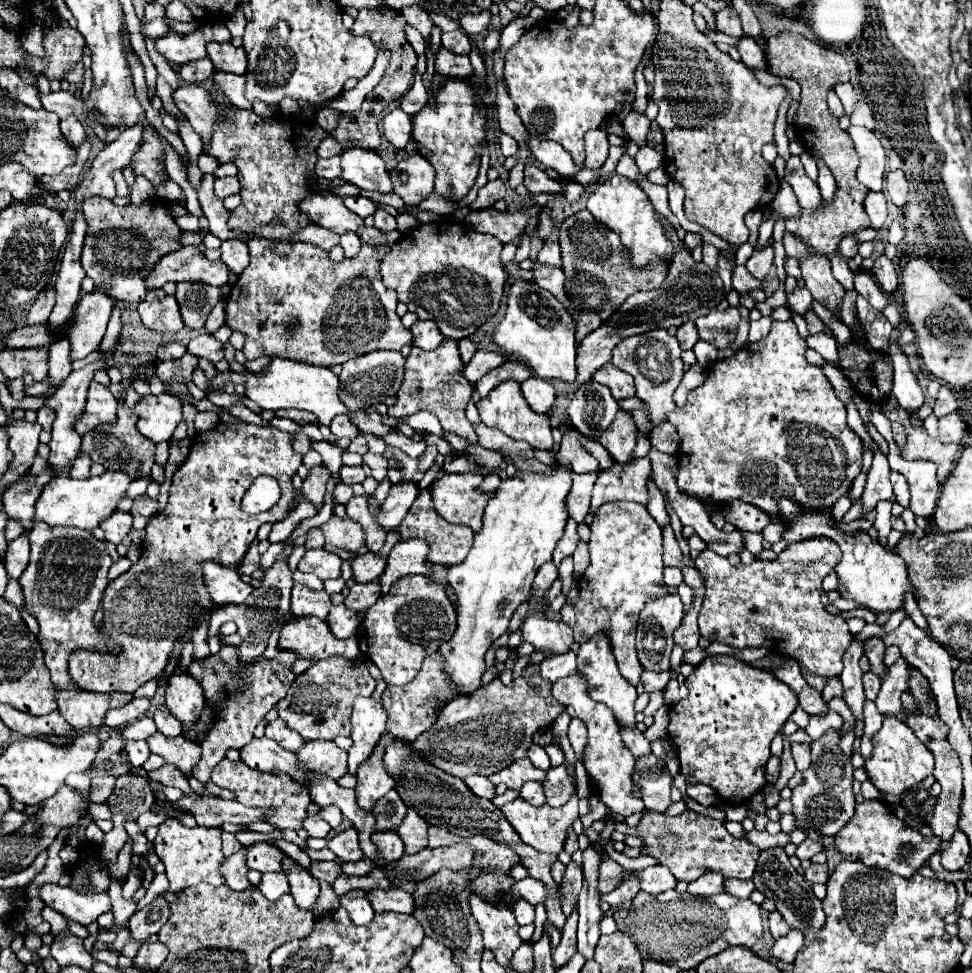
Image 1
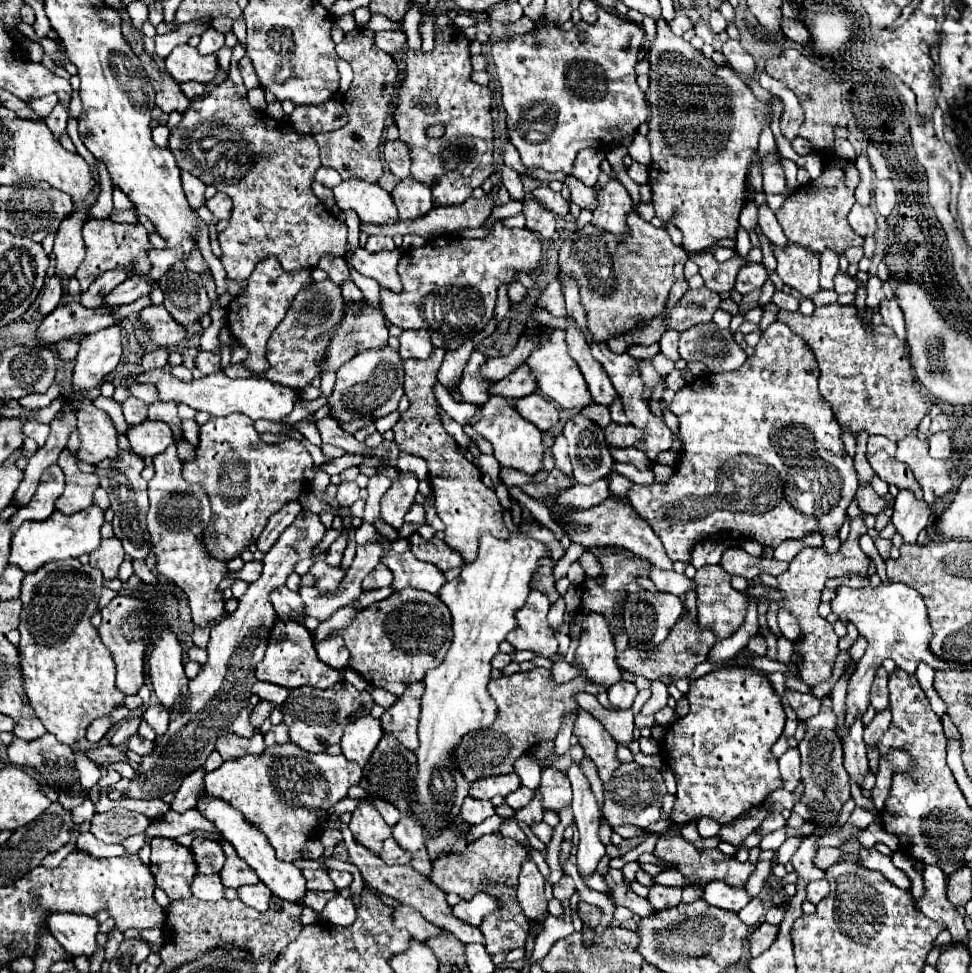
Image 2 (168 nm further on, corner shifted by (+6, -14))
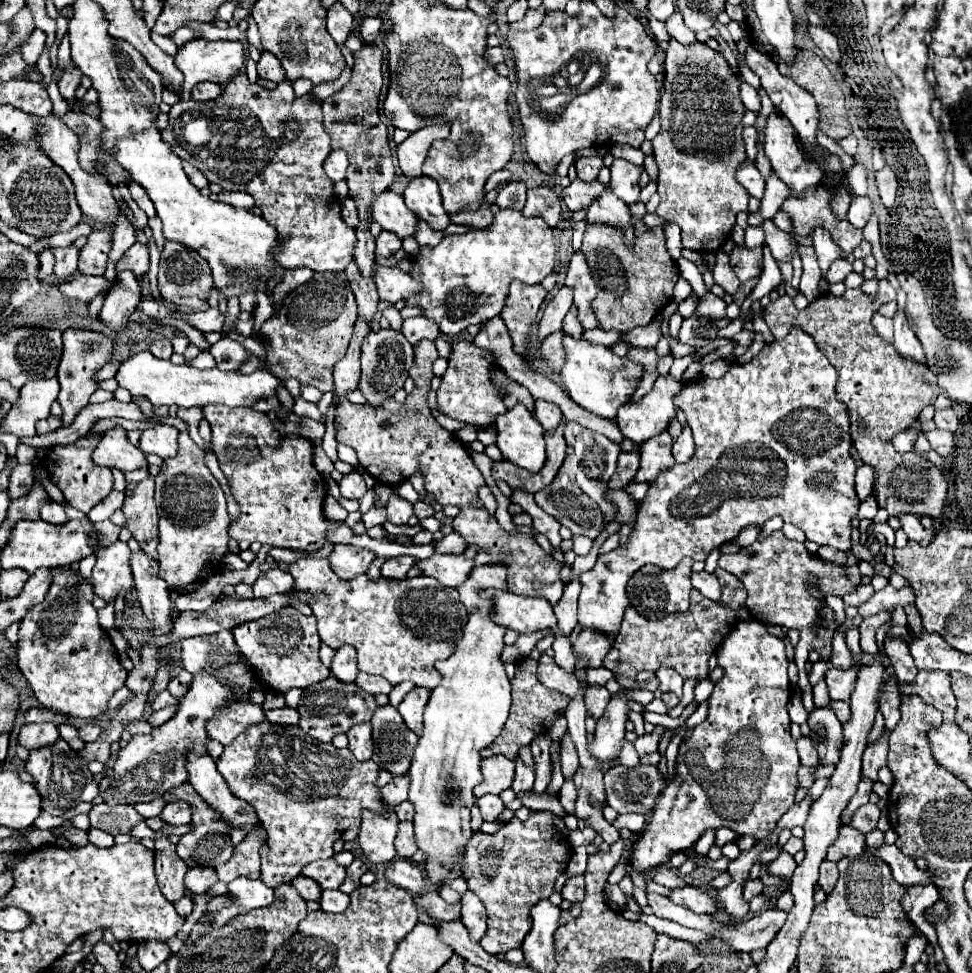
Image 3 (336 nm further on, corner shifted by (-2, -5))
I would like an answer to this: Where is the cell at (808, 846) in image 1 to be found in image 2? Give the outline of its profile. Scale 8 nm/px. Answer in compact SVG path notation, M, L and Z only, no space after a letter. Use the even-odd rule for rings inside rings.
M820 848L818 850L818 854L816 854L816 858L814 858L814 864L820 868L820 870L826 870L828 866L832 866L832 864L836 864L838 860L842 860L842 856L844 856L844 852L840 850L840 848Z

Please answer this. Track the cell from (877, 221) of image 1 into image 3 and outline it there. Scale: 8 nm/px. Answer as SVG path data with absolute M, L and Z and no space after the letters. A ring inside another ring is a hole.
M854 197L852 203L850 203L850 209L848 209L846 219L848 219L854 227L862 229L862 227L868 223L868 217L870 217L872 213L874 213L874 211L872 211L872 201L870 201L868 197Z

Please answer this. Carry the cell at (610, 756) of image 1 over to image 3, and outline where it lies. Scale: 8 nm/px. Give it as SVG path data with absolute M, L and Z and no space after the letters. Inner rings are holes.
M590 687L584 695L584 703L588 705L588 715L594 717L594 721L598 721L606 709L610 701L610 693L606 691L606 687Z

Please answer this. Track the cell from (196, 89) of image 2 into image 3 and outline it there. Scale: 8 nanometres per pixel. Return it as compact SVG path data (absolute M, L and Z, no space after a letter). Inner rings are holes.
M204 81L204 83L196 85L196 89L192 89L192 99L194 101L210 101L210 99L216 99L220 93L222 93L220 85L212 85L210 81L208 83Z

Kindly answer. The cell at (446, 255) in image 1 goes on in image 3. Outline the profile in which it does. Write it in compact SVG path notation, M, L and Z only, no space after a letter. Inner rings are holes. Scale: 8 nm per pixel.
M500 209L494 215L494 221L488 229L470 231L464 235L444 235L444 239L436 247L420 247L418 255L412 257L412 277L422 283L422 291L416 297L408 297L404 301L408 307L420 307L422 315L436 321L440 331L446 337L460 335L468 325L484 323L496 315L500 315L508 285L512 279L520 279L524 283L540 283L554 269L554 235L544 219L534 217L528 219L516 209Z

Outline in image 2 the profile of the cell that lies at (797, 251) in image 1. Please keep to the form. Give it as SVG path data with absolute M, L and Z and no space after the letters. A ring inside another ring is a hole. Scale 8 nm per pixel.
M756 204L756 208L758 208L758 224L760 224L764 236L770 242L774 242L776 246L784 246L788 240L784 238L784 232L782 232L780 224L776 222L774 212L766 204Z

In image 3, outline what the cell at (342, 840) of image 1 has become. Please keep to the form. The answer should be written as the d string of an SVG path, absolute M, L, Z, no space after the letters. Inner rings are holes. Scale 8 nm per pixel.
M354 859L350 867L346 867L346 881L342 883L344 893L352 893L354 889L360 887L360 877L366 873L366 865L360 859Z

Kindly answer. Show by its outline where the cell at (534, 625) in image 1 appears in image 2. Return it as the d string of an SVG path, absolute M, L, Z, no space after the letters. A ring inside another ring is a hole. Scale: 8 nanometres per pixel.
M532 590L526 604L516 612L516 630L508 634L508 642L516 650L530 650L550 658L558 650L558 640L546 622L550 602L538 590Z

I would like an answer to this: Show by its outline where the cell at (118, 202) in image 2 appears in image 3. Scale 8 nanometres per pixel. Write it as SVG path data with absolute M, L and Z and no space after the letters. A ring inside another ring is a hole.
M130 181L128 187L130 187L130 195L138 203L138 207L148 215L148 219L154 219L156 217L156 211L154 211L154 205L152 205L150 197L144 193L144 189L140 185L136 185L136 181Z

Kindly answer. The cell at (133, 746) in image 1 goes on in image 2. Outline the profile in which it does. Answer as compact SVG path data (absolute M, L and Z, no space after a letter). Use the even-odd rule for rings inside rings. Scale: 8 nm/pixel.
M106 744L106 746L98 746L98 748L94 748L94 750L82 750L96 766L100 766L100 764L114 764L114 762L120 762L120 760L124 760L126 758L126 754L120 750L120 748L116 748L116 746L110 746L110 744Z

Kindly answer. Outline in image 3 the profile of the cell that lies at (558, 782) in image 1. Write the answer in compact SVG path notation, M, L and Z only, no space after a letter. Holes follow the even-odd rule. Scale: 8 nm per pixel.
M568 735L560 741L560 767L564 779L574 779L578 771L578 757L576 757L576 747L572 745Z

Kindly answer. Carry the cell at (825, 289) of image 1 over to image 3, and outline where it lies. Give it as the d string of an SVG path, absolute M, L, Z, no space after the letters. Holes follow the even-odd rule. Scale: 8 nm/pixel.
M770 219L762 223L764 231L766 231L766 245L770 247L772 255L776 261L786 261L790 263L792 261L792 255L798 253L798 247L800 243L796 241L796 237L792 233L784 233L780 231Z

